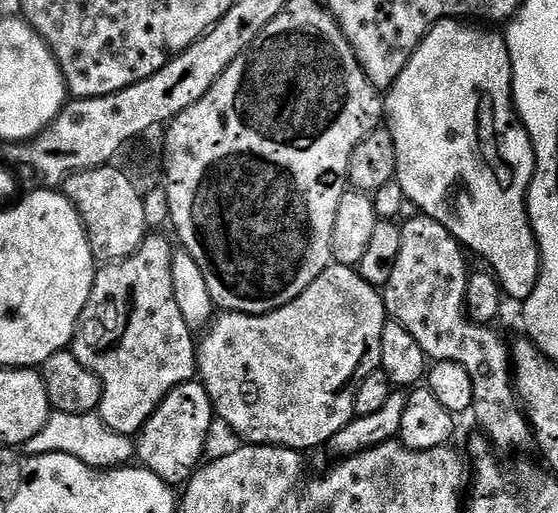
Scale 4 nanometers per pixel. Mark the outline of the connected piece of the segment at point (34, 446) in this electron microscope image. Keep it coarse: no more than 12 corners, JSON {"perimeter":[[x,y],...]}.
{"perimeter":[[52,414],[21,448],[65,453],[96,469],[130,464],[132,436],[98,414]]}

